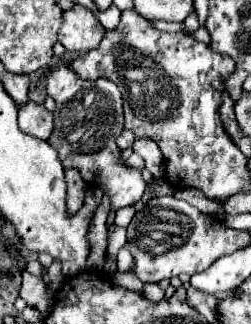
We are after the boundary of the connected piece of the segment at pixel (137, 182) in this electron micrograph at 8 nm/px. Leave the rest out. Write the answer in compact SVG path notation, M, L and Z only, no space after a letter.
M58 68L48 78L48 96L54 98L54 132L48 144L58 152L64 168L78 168L86 184L96 184L110 198L112 210L130 206L142 198L146 182L136 168L126 166L116 138L124 130L122 94L112 80L82 80L70 68Z

